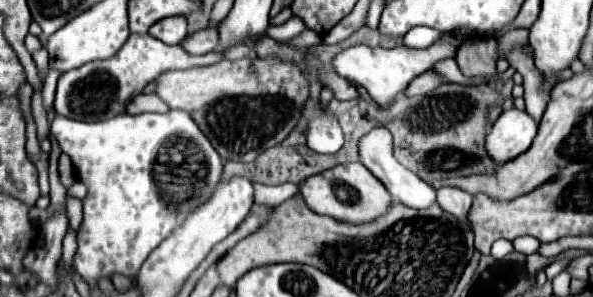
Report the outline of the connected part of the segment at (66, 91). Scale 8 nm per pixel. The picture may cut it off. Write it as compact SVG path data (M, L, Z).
M130 34L126 44L108 60L94 60L76 70L68 70L58 78L56 90L56 114L80 120L80 122L100 122L116 114L124 114L128 102L138 96L152 80L168 70L192 68L192 66L210 66L220 62L222 54L190 56L180 46L168 46L156 40L150 34Z

